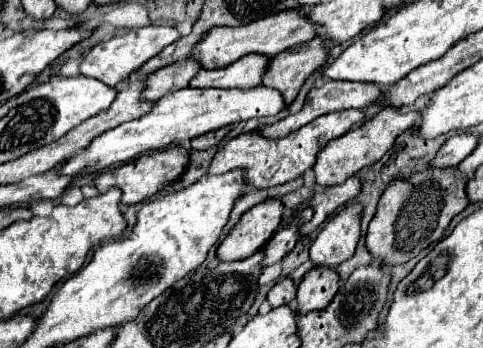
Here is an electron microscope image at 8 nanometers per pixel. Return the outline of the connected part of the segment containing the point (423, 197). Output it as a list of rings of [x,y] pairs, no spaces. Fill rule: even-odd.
[[[424,170],[406,180],[396,180],[384,190],[376,216],[372,218],[366,234],[366,248],[382,266],[396,266],[412,260],[420,250],[436,244],[450,220],[466,208],[464,196],[466,176],[452,170]]]

